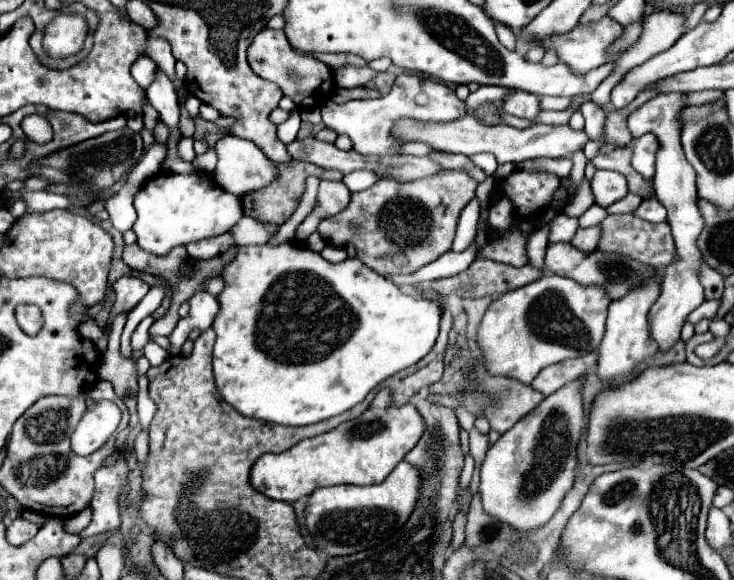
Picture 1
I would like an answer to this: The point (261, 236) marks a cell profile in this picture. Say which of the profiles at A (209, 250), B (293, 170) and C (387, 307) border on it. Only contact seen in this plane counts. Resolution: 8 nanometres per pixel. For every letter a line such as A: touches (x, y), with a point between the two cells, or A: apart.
A: touches (232, 237)
B: touches (260, 221)
C: touches (252, 244)

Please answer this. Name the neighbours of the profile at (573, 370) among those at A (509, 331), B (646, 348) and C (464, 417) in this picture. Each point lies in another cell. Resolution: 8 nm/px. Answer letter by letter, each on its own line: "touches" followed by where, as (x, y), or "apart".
A: touches (560, 361)
B: touches (596, 360)
C: apart

